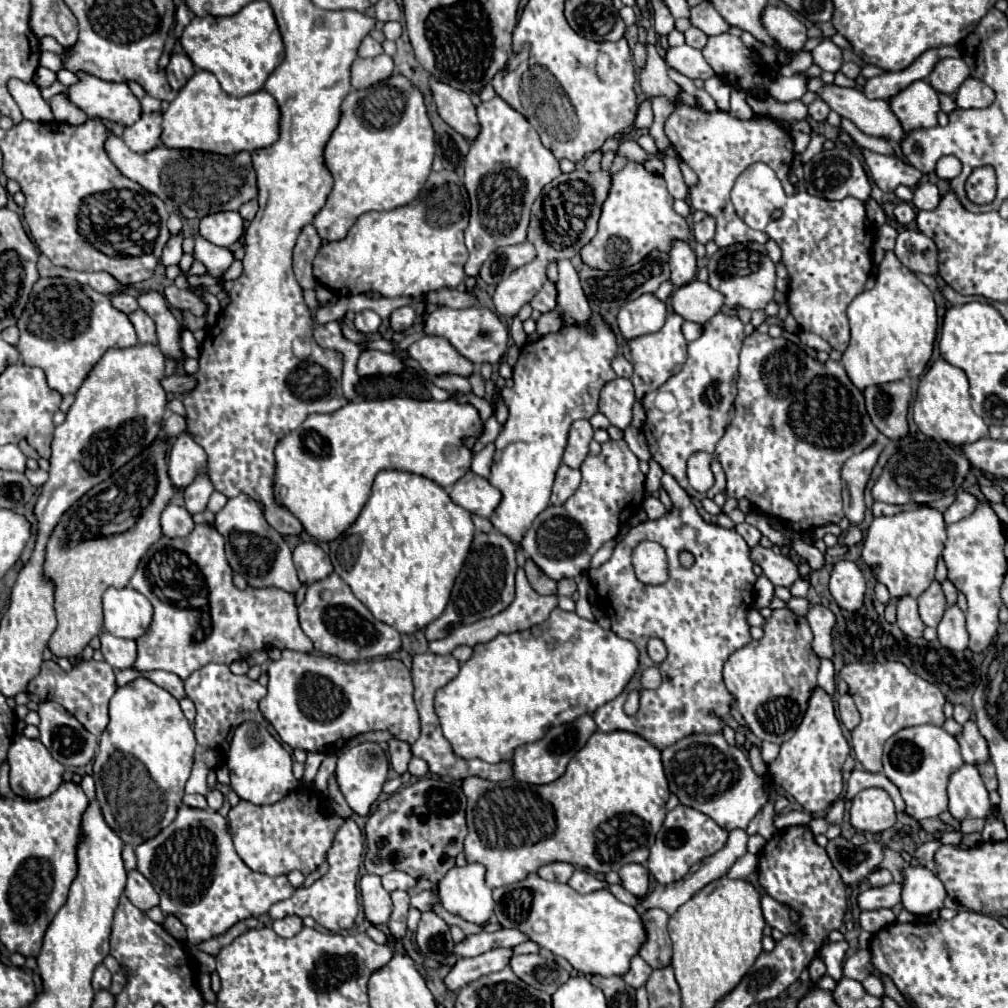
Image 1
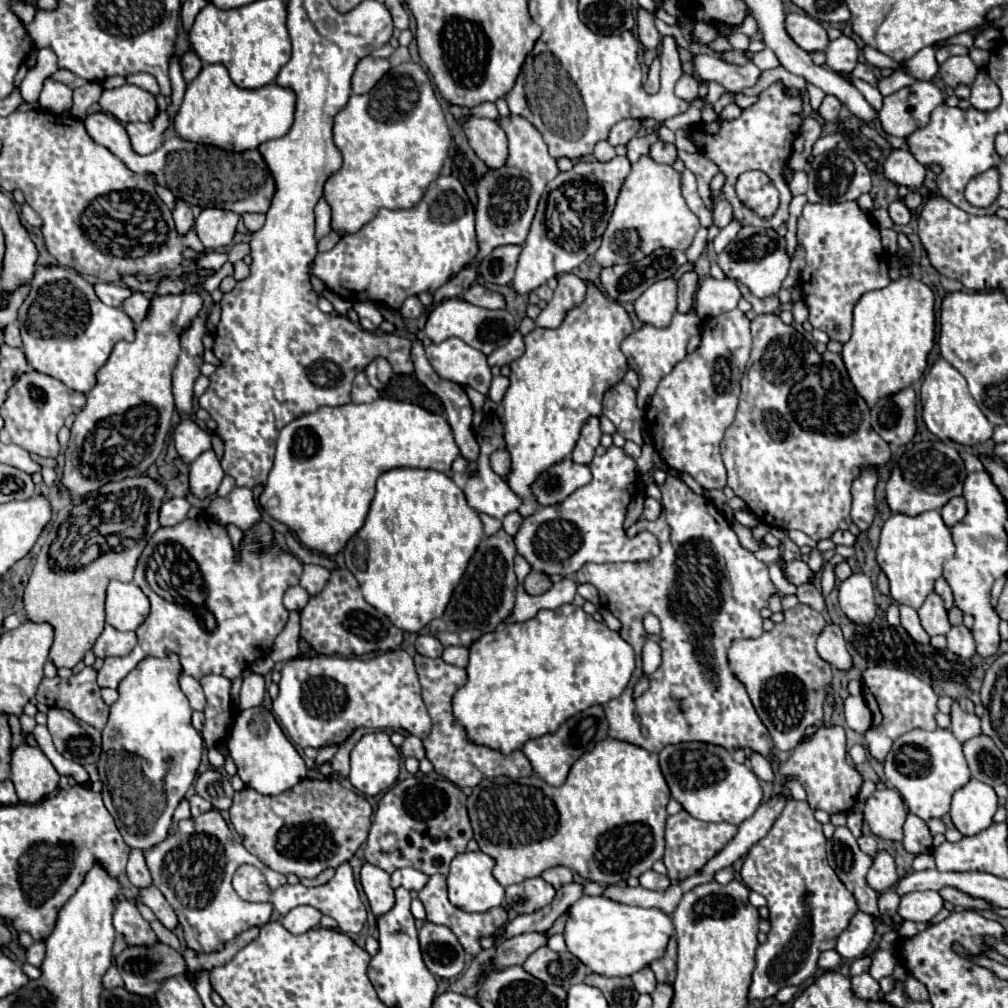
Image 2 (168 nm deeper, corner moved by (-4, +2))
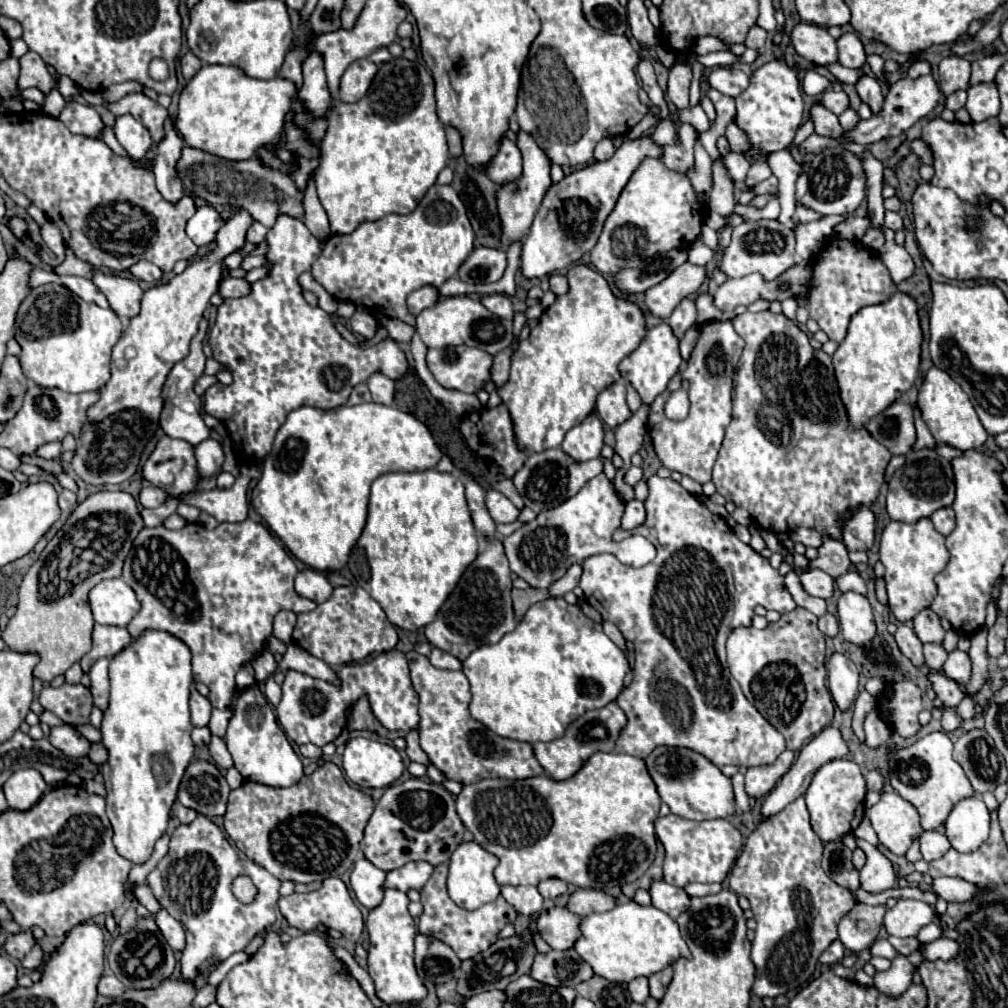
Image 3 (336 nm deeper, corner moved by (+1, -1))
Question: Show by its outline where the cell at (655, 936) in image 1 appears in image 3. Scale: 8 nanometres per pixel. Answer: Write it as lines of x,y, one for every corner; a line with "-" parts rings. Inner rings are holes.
668,965
666,969
662,969
662,971
654,973
654,975
650,975
648,979
650,979
650,995
660,1001
660,999
664,997
664,993
666,993
670,981
672,981
672,967

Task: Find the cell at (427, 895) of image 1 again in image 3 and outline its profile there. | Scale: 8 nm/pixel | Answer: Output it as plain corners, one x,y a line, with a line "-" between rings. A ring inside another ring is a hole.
446,865
436,867
432,877
420,891
420,903
424,905
424,913
420,915
418,929
424,935
434,935
436,939
442,939
446,945
454,949
454,953
460,959
472,959
474,955
486,951
498,939
496,937
498,931
516,919
516,911
502,897
498,897
494,903
482,905
478,911
464,911
456,907
454,901
446,893
446,875
448,875

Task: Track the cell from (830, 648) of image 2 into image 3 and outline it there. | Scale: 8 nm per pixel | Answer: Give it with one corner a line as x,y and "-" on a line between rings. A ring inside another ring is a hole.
832,653
826,661
828,669
828,687
836,707
846,711
858,693
858,669
842,653

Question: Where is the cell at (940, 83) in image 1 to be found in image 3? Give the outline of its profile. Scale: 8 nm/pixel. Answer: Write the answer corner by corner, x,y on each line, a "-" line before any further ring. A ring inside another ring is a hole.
950,55
946,59
942,59
940,69
940,90
944,95
950,95
958,89
968,89
970,85
970,61
966,61
964,57
958,55

